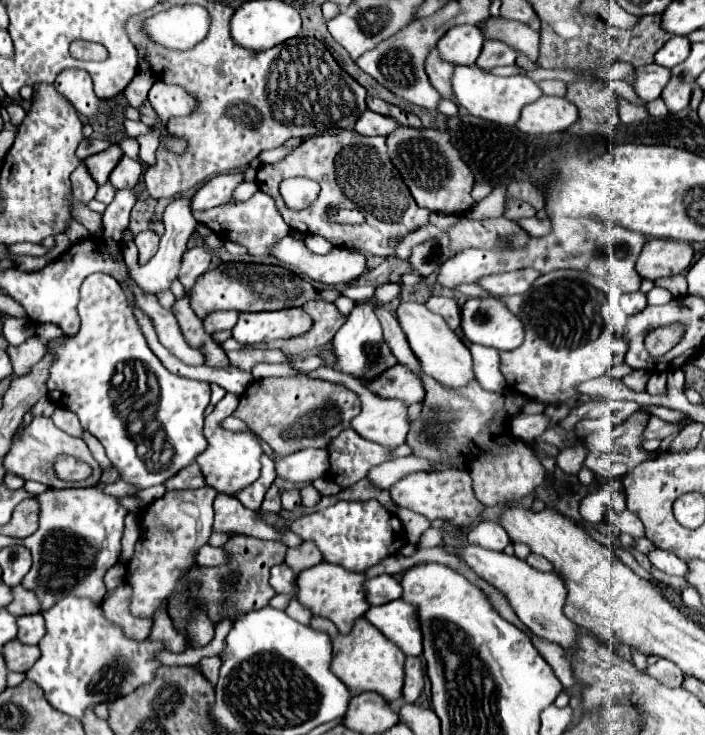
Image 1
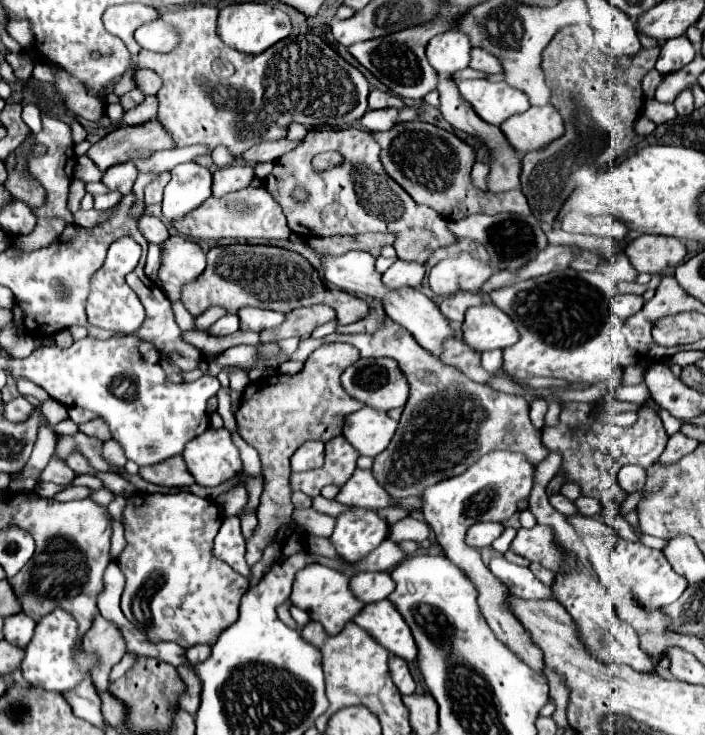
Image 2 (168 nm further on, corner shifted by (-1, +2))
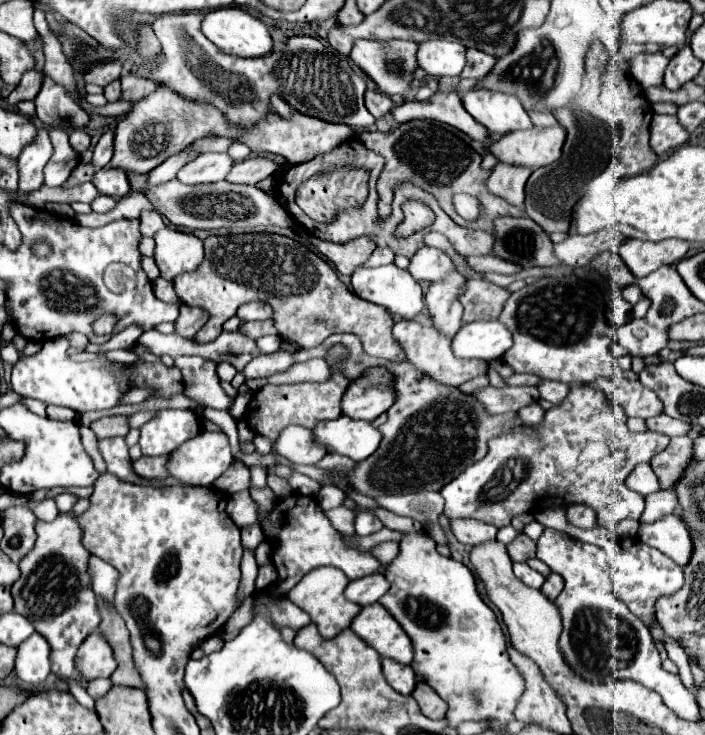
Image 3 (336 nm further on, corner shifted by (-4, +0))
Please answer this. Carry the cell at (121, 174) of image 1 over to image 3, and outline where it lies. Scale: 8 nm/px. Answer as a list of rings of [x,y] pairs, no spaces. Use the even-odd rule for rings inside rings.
[[[102,168],[94,174],[92,184],[98,188],[100,194],[108,194],[114,198],[122,198],[130,192],[130,182],[128,174],[124,170],[112,170],[112,168]]]

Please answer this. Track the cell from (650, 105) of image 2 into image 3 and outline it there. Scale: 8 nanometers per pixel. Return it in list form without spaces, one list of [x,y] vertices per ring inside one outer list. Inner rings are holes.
[[[654,114],[652,124],[650,124],[650,144],[656,154],[670,152],[678,146],[682,146],[688,140],[688,130],[680,126],[678,116],[672,114]]]

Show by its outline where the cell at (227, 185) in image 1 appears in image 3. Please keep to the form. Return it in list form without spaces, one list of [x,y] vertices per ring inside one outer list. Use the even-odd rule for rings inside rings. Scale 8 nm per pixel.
[[[246,158],[232,166],[226,180],[232,184],[250,184],[252,186],[252,184],[258,184],[260,180],[272,176],[274,170],[278,170],[278,168],[280,166],[268,158]]]

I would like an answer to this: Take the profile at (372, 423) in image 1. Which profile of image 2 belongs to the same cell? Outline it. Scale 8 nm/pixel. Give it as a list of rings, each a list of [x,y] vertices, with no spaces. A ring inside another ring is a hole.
[[[361,408],[345,418],[343,436],[361,456],[377,456],[397,430],[397,422],[375,408]]]

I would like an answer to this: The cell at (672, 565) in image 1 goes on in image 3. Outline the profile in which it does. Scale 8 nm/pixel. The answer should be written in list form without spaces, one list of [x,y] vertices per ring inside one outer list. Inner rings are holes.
[[[660,490],[654,494],[646,496],[646,508],[642,512],[640,522],[648,524],[648,522],[656,522],[660,520],[660,516],[668,516],[678,508],[678,496],[674,490]]]

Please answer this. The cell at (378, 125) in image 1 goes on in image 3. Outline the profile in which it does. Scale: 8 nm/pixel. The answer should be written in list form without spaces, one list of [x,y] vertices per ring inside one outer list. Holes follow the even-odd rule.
[[[436,92],[430,100],[424,102],[416,102],[416,100],[404,102],[402,106],[396,106],[392,110],[392,120],[394,124],[404,124],[410,120],[434,120],[434,122],[454,126],[474,140],[484,142],[488,138],[488,130],[476,120],[472,120],[468,112],[464,112],[462,100],[456,92],[450,94]]]

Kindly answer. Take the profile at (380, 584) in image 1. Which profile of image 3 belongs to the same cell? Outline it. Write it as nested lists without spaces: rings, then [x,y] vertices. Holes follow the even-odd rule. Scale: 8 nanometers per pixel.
[[[370,574],[358,580],[352,580],[348,584],[348,588],[344,590],[346,598],[360,604],[360,606],[370,606],[374,602],[378,602],[384,592],[390,590],[390,582],[384,578],[384,574]]]

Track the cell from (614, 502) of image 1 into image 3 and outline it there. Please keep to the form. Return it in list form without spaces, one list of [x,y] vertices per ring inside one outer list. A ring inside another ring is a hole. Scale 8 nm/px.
[[[572,504],[566,508],[566,516],[574,526],[580,528],[594,528],[596,526],[596,512],[584,504]]]

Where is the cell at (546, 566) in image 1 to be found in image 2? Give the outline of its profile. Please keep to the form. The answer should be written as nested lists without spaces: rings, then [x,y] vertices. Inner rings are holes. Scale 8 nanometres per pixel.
[[[531,564],[531,566],[529,566],[529,570],[531,570],[531,572],[533,572],[541,582],[545,582],[547,586],[549,586],[549,584],[553,584],[553,580],[555,580],[555,574],[553,574],[551,570],[543,568],[541,564]]]

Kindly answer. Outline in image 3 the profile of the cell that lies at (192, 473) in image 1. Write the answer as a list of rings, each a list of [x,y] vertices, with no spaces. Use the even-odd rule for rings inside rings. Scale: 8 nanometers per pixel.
[[[142,456],[140,460],[136,460],[132,464],[134,464],[134,472],[138,476],[142,476],[146,480],[164,480],[164,478],[170,478],[168,460],[170,460],[170,456],[156,456],[156,458]]]

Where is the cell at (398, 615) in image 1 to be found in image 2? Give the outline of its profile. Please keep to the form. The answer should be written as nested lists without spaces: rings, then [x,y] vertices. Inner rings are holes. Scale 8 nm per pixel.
[[[389,600],[367,604],[353,622],[361,626],[373,640],[377,640],[383,648],[387,648],[391,654],[413,662],[417,656],[417,646],[411,636],[409,626],[397,612],[397,608],[391,606]]]

